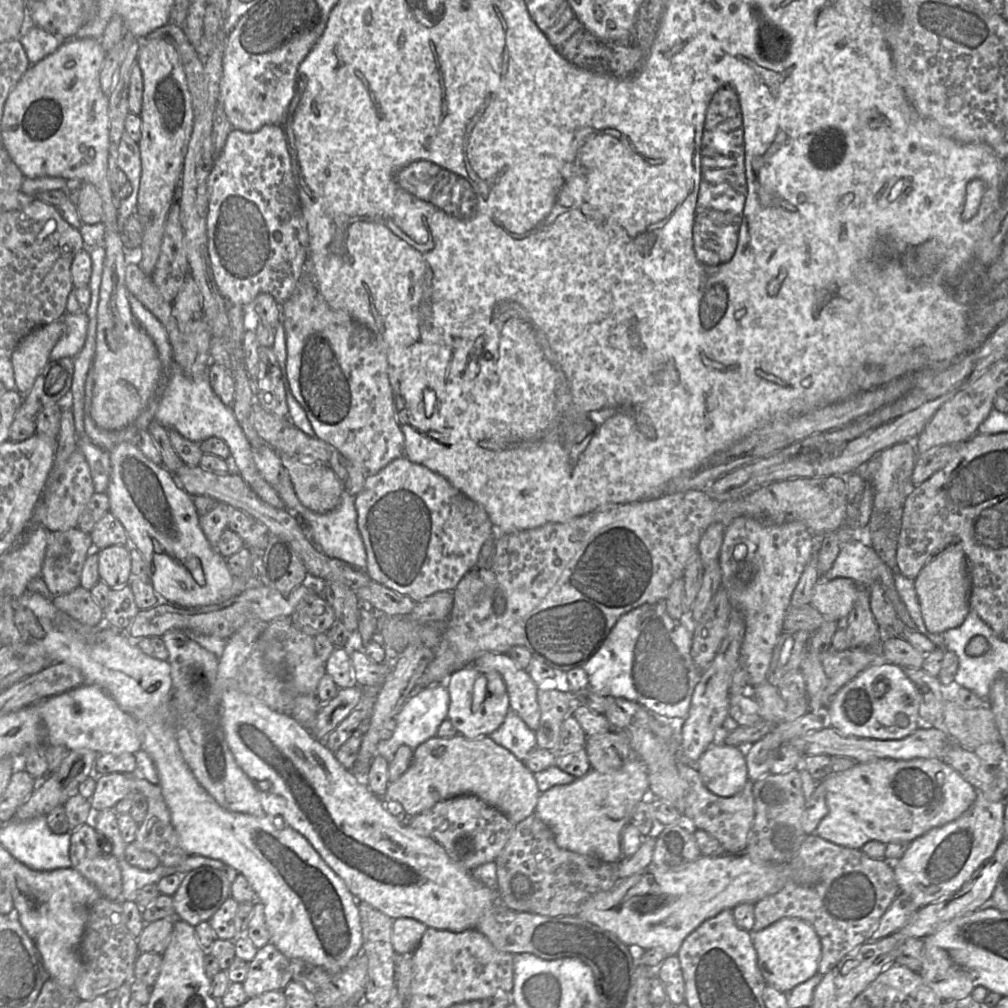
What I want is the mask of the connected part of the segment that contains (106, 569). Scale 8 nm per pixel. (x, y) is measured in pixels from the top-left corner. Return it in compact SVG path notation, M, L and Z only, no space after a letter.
M113 545L97 552L100 581L111 589L129 584L132 578L129 548L128 546Z

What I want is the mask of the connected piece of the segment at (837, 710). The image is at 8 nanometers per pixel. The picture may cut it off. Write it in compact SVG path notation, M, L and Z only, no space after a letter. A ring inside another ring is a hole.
M888 662L872 664L838 691L827 709L827 724L845 736L901 740L922 726L919 706L919 691L908 679L903 668Z

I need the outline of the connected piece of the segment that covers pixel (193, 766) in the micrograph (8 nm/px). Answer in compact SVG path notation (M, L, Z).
M170 630L161 637L171 668L173 705L177 714L176 739L186 764L198 783L222 808L263 816L255 786L238 766L220 725L218 694L214 690L219 658L191 640L183 630Z

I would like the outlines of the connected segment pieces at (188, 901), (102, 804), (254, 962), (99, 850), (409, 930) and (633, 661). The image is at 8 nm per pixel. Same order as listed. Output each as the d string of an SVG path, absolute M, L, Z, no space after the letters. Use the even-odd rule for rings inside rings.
M200 866L184 875L172 896L175 918L193 927L208 921L231 895L231 883L220 869Z
M110 773L97 776L95 790L90 798L93 813L113 809L131 792L134 792L132 775Z
M268 942L248 963L242 984L248 998L253 998L268 991L284 990L291 981L290 959Z
M91 822L71 832L69 857L71 867L90 881L102 897L121 900L123 884L119 861L110 842L91 827Z
M412 918L393 919L391 932L393 950L398 955L411 954L427 928L423 923Z
M664 600L664 601L660 601L656 604L644 604L642 606L639 606L639 607L623 614L618 619L618 621L616 622L616 624L610 631L606 640L603 642L601 647L598 649L598 651L582 667L585 670L585 672L588 674L589 687L595 693L597 693L601 696L605 696L605 697L608 697L608 696L621 697L621 698L625 698L630 701L634 701L642 706L644 706L649 711L651 711L655 715L658 715L661 718L670 720L672 722L681 722L687 716L687 714L689 712L691 698L692 698L696 685L699 683L699 681L701 679L702 672L695 665L695 663L691 657L691 647L692 647L693 636L694 636L694 629L692 627L691 614L684 614L684 616L679 621L673 620L667 614L666 607L667 607L666 600Z

